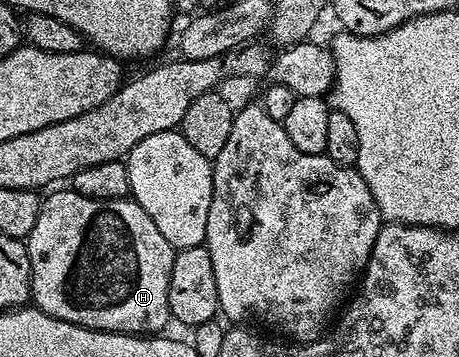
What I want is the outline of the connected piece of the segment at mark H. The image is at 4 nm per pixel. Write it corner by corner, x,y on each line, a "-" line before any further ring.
66,188
66,190
54,189
54,194
46,193
41,200
39,208
39,220
35,220
35,228
31,228
27,245
29,247
29,259
31,260
31,276
33,277
32,301
36,309
44,314
50,314
64,322
70,322
76,326
85,326
89,330
105,330
108,334
136,334
138,336
157,336
162,333
165,325
170,325
169,312
169,285
171,284
171,268
173,267
173,245
163,240
163,232
155,228
155,220
143,212
143,208
134,202
132,197
116,198
115,200
103,200
88,198
78,190

